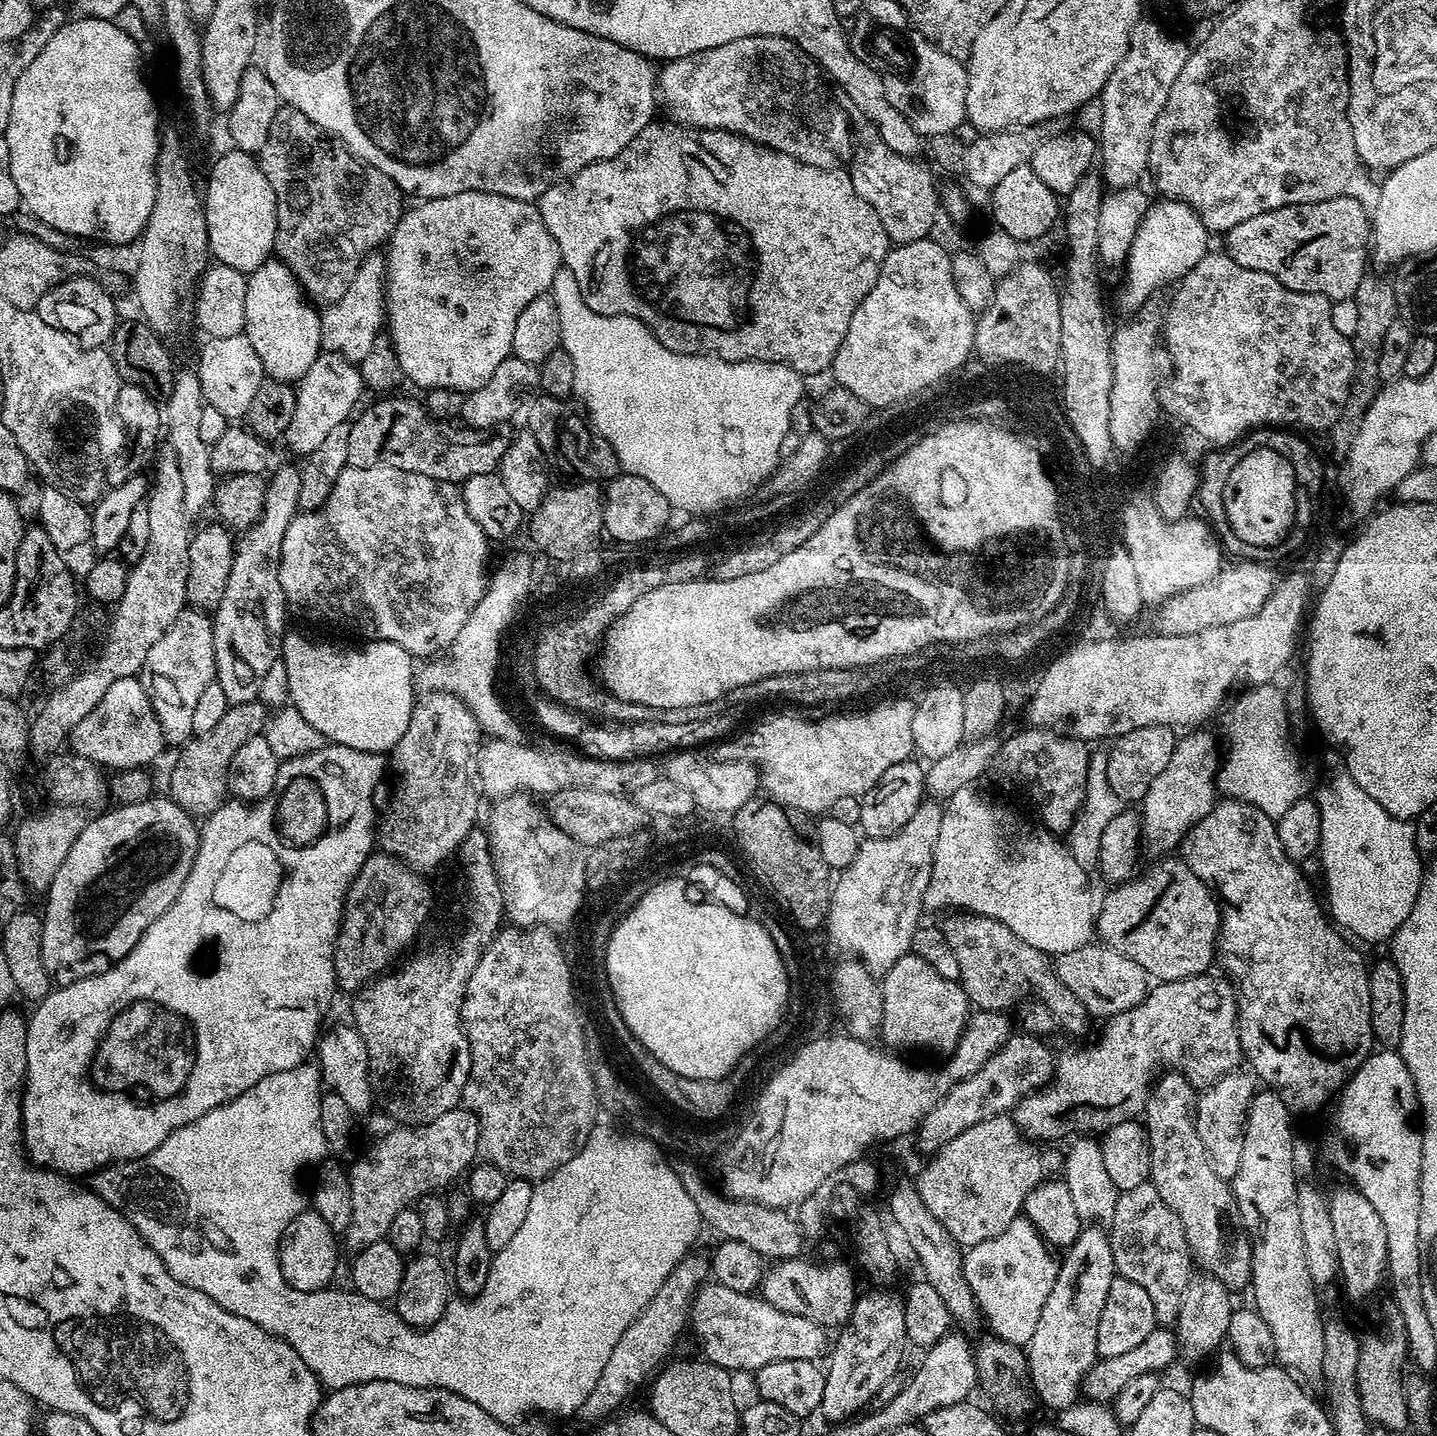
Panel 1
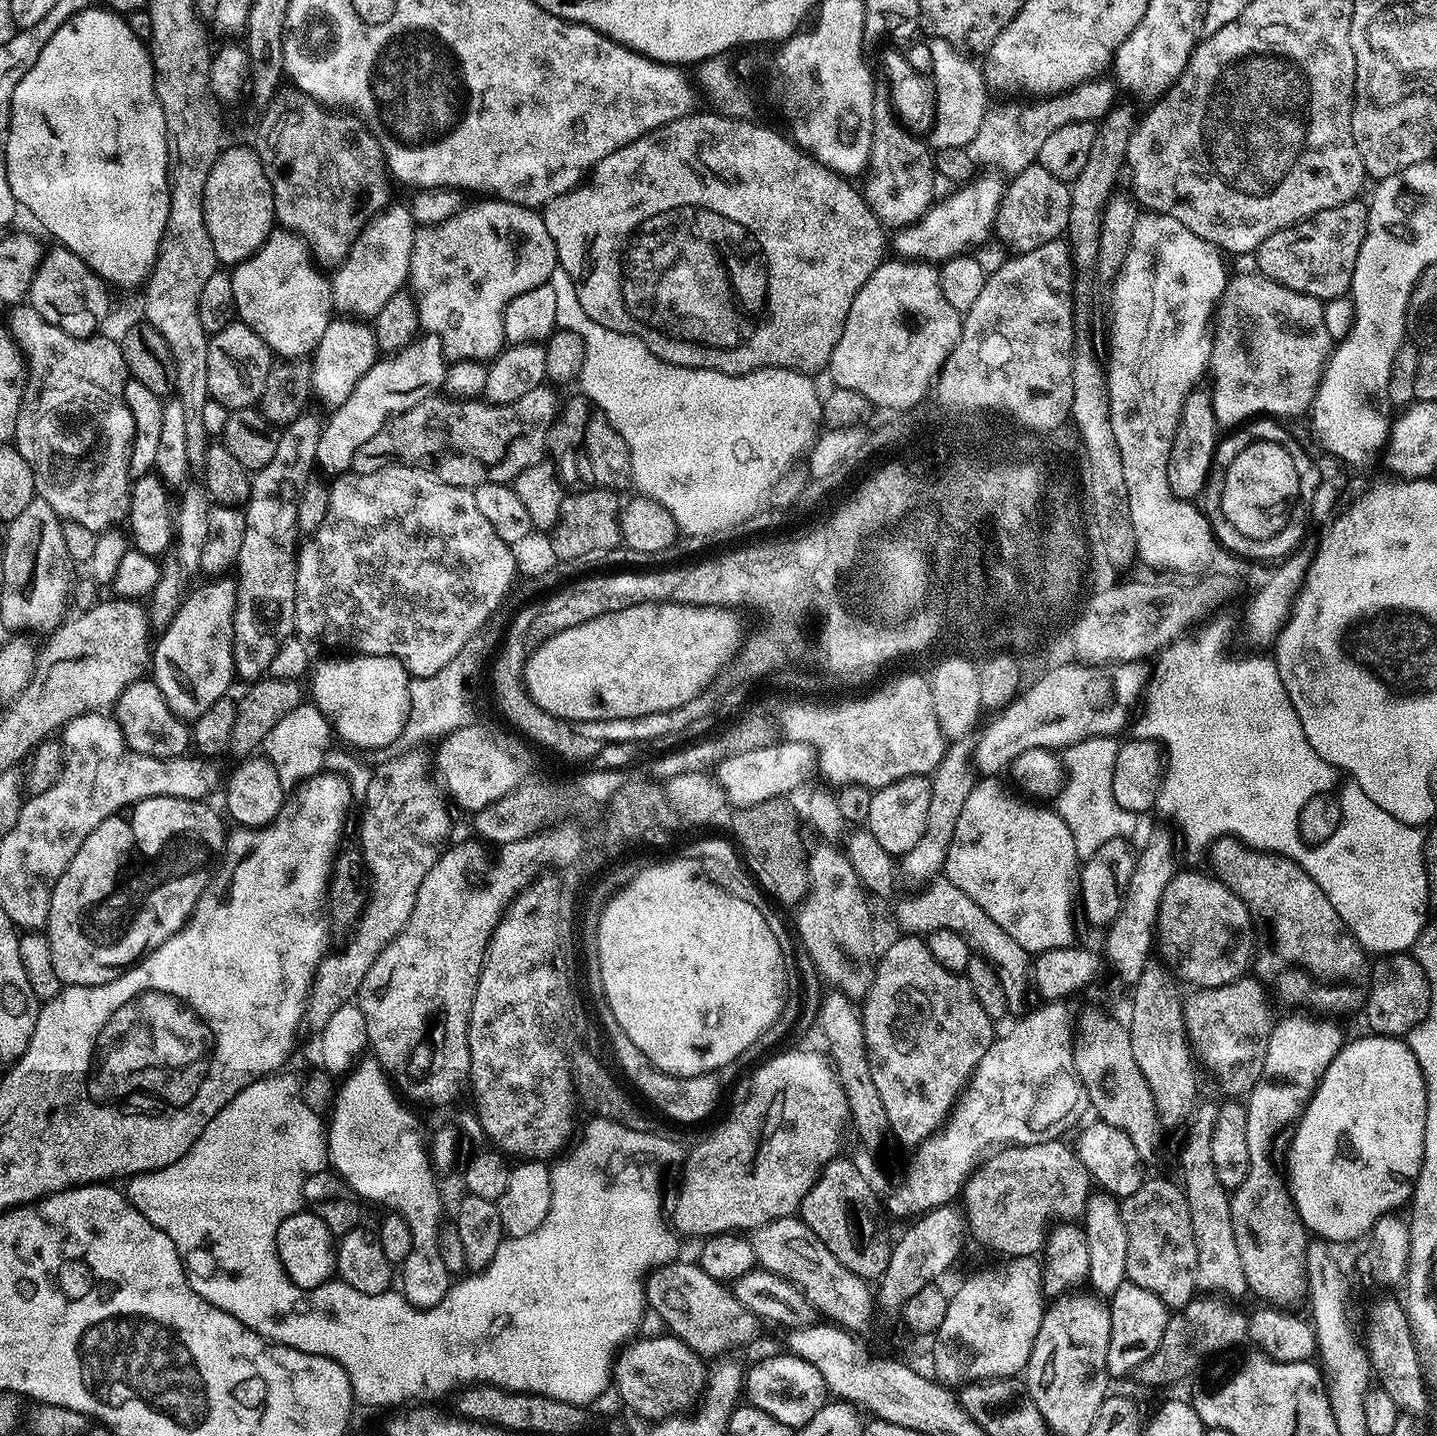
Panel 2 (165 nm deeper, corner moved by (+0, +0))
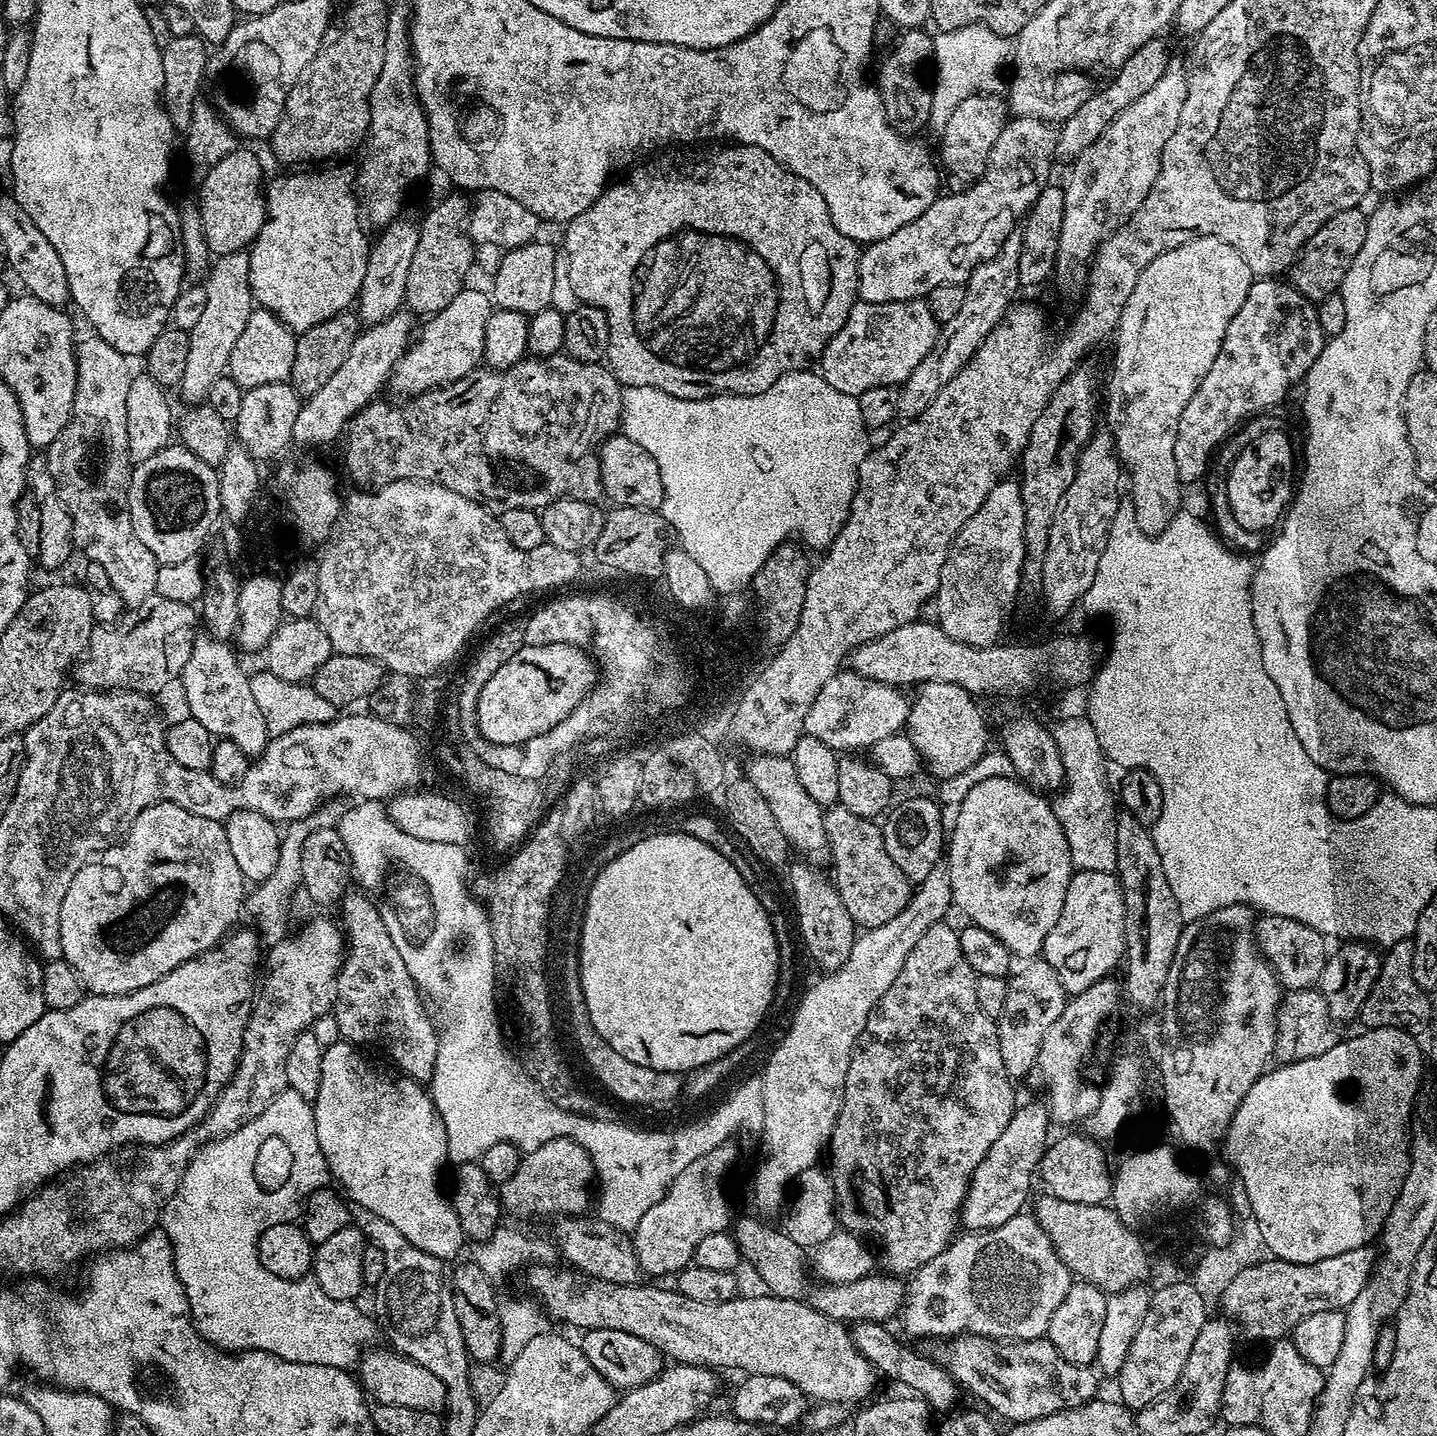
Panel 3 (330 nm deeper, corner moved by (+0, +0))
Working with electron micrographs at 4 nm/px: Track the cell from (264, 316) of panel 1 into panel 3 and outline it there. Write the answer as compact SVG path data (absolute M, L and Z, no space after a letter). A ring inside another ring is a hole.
M320 166L317 172L308 172L312 170L292 170L289 176L280 176L276 181L269 183L266 188L266 199L268 209L262 222L262 230L256 235L247 249L250 258L250 290L252 291L253 301L259 307L272 312L286 327L291 328L293 332L299 334L310 330L310 326L318 326L318 322L326 322L326 318L334 318L334 314L347 312L353 307L357 299L362 280L365 277L367 260L370 249L370 238L364 233L365 225L362 223L362 205L358 199L357 189L354 187L354 176L348 172L343 172L336 166Z

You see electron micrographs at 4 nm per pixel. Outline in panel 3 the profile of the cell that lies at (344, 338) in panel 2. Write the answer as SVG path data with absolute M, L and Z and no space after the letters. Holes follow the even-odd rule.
M397 217L385 225L380 238L377 242L375 239L369 249L365 277L356 299L356 312L363 325L369 326L385 321L403 307L407 271L410 270L420 234L419 225L414 220L412 222L405 218Z

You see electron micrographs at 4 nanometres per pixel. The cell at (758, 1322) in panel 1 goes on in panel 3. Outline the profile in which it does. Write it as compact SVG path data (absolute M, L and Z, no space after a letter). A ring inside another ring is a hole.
M581 1214L571 1218L560 1218L555 1221L557 1249L564 1251L575 1271L583 1272L598 1280L614 1282L615 1284L631 1284L641 1275L640 1263L636 1257L636 1247L632 1244L631 1235L625 1229L615 1228L605 1220Z

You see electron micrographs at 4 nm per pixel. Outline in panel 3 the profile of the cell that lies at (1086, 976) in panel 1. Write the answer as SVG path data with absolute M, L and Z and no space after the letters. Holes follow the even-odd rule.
M1032 958L1021 964L1024 965L1020 969L1017 967L1007 977L1006 1002L1002 1014L995 1017L1002 1063L1006 1074L1016 1082L1023 1081L1027 1077L1031 1067L1034 1066L1039 1044L1046 1030L1054 1026L1058 1014L1062 1014L1062 1010L1066 1007L1066 993L1062 982L1058 982L1058 974L1046 961L1042 958Z

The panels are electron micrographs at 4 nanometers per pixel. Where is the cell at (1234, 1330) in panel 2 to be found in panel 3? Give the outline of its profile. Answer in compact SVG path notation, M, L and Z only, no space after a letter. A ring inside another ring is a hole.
M1372 1246L1346 1250L1346 1254L1334 1254L1334 1258L1322 1258L1309 1264L1295 1264L1269 1258L1256 1265L1246 1266L1225 1288L1219 1298L1223 1315L1236 1316L1235 1323L1244 1327L1252 1340L1275 1342L1285 1339L1310 1314L1322 1314L1322 1310L1335 1312L1346 1309L1362 1292L1376 1264L1377 1249Z

